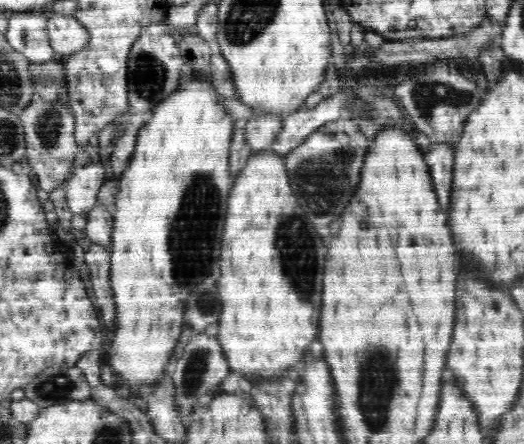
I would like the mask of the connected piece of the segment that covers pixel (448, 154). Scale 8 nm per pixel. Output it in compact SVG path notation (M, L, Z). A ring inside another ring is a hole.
M432 143L424 156L439 206L447 211L450 203L451 185L453 185L454 145Z

